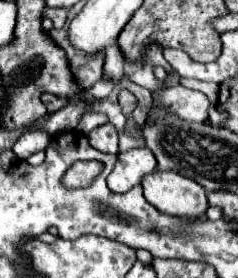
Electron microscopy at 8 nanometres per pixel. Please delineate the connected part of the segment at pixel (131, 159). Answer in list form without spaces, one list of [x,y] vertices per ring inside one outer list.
[[[135,148],[135,150],[119,152],[117,164],[113,172],[107,176],[107,186],[111,188],[111,192],[123,194],[135,184],[139,184],[145,174],[153,172],[155,166],[157,162],[155,162],[153,152],[149,152],[149,148]]]

